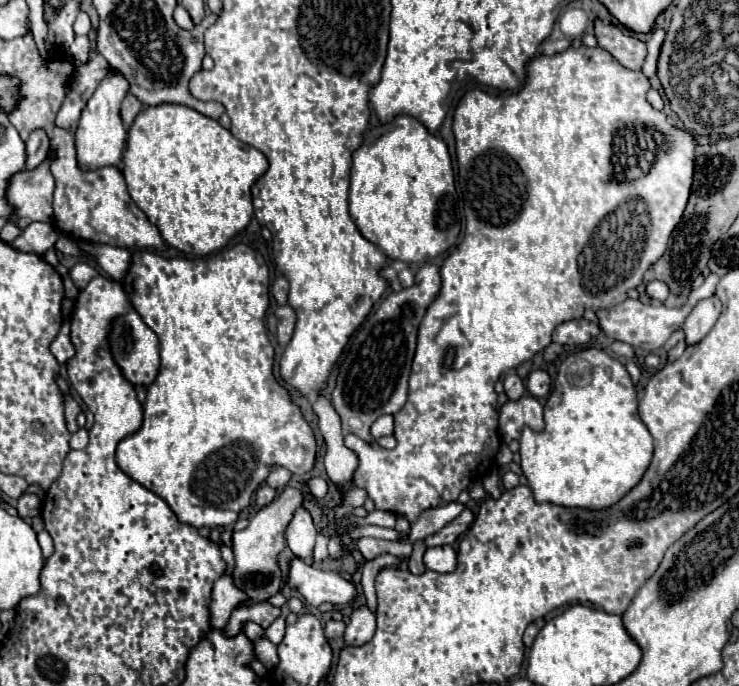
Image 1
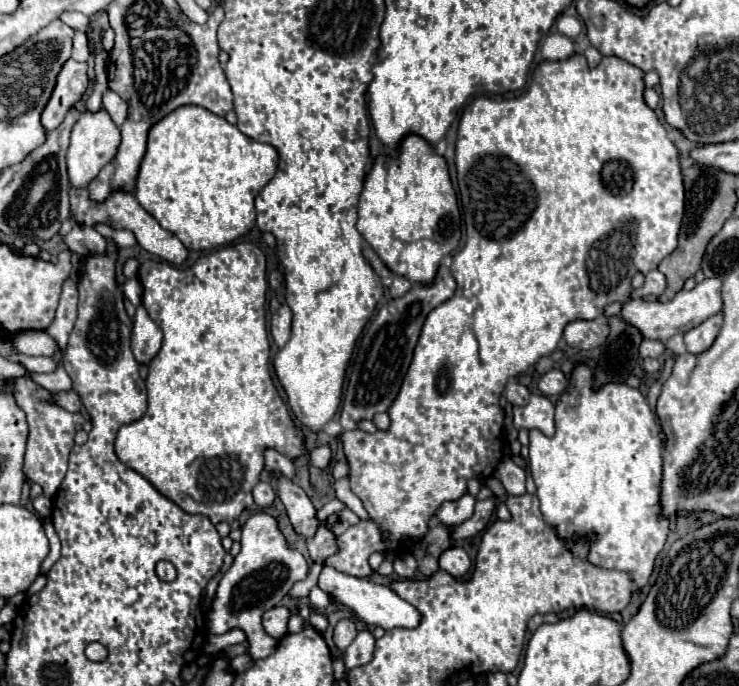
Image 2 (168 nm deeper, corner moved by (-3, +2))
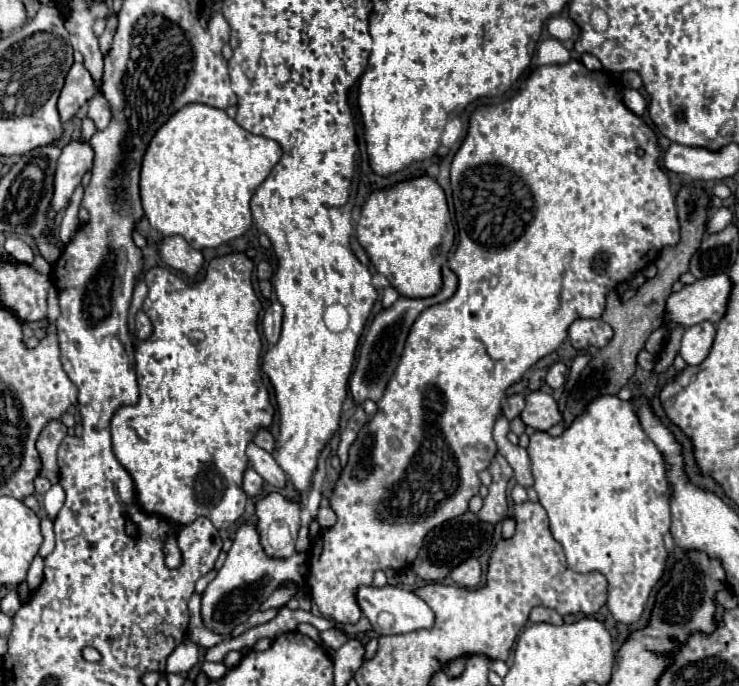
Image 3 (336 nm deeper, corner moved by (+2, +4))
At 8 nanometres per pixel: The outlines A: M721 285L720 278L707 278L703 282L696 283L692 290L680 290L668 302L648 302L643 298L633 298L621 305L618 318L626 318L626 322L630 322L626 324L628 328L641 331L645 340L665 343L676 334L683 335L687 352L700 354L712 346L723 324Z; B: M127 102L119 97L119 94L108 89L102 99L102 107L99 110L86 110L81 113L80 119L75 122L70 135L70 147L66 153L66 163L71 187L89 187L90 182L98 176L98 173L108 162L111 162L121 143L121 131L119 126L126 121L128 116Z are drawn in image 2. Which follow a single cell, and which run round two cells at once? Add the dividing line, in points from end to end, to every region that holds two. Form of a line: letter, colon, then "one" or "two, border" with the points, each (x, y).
A: two, border (721, 311), (706, 317), (683, 335)
B: two, border (102, 107), (111, 117), (118, 127)

